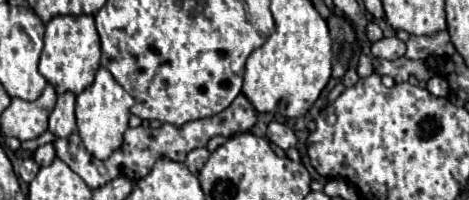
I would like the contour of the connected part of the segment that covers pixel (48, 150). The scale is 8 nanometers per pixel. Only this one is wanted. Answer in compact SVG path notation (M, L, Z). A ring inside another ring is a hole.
M46 143L46 145L38 147L36 153L34 153L34 161L36 161L40 167L50 165L54 159L56 159L56 151L54 151L54 145L52 145L52 143Z

